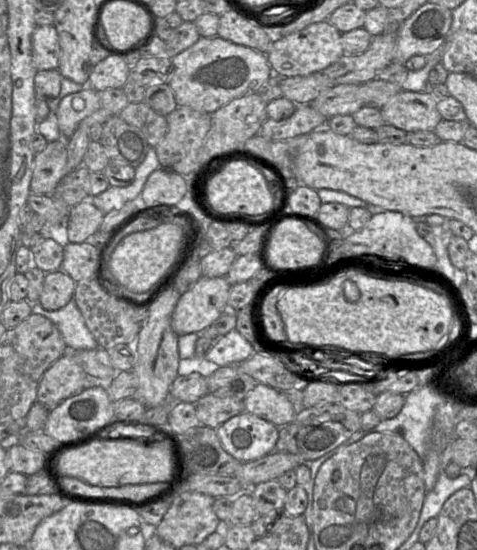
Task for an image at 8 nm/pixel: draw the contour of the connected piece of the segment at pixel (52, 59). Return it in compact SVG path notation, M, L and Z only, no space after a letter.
M54 25L37 26L32 35L32 56L38 71L58 69L60 42Z

